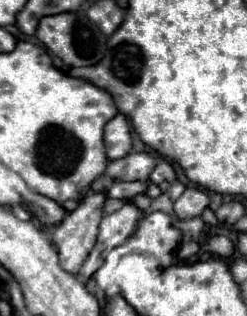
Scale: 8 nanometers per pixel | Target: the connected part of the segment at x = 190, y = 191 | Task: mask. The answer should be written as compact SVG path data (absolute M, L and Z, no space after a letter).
M188 187L180 199L174 203L174 211L180 219L192 219L202 215L202 211L210 205L210 197L206 191L198 187Z

